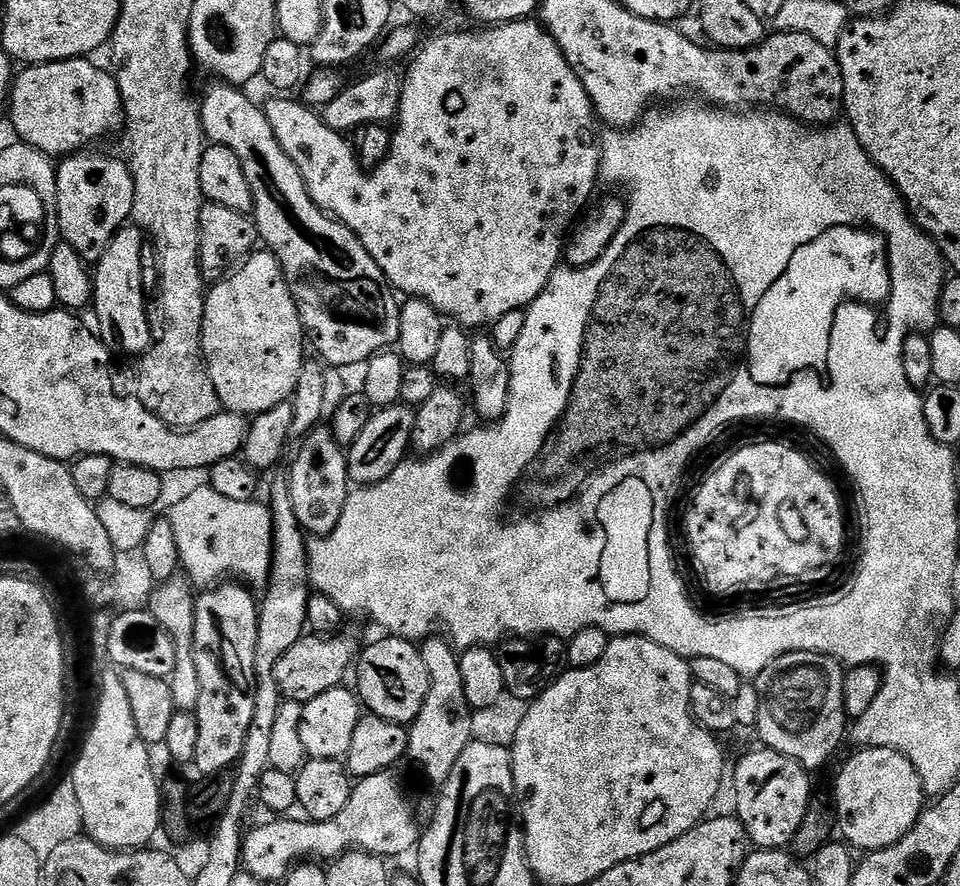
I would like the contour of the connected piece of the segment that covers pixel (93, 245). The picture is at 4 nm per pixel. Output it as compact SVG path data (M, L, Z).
M81 150L59 161L56 168L56 222L63 243L74 246L86 262L95 262L106 254L106 246L116 237L117 232L129 223L134 206L134 178L127 159L107 156L96 150Z

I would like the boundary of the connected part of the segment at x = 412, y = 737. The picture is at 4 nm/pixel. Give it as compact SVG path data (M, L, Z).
M428 638L419 645L422 662L426 662L426 674L430 674L430 690L419 716L409 727L407 755L418 762L431 781L438 782L436 766L444 766L442 782L447 780L450 769L472 739L472 714L463 685L460 657L457 649L447 639Z

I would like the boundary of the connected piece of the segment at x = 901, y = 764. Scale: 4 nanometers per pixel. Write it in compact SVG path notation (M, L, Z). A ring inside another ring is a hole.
M864 746L849 758L836 780L834 791L834 811L838 817L838 832L853 849L867 854L877 852L886 846L894 846L918 822L921 812L926 807L924 787L920 781L918 770L900 752L893 748L877 748Z

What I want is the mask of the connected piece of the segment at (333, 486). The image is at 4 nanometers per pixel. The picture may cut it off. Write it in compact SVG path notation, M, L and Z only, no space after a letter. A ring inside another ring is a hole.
M317 426L299 441L300 449L292 460L292 473L286 476L290 486L290 498L294 502L294 514L298 514L298 522L304 527L305 533L313 537L329 536L338 526L338 518L342 518L342 510L348 501L350 481L348 478L348 454L345 445L334 438L331 427Z

